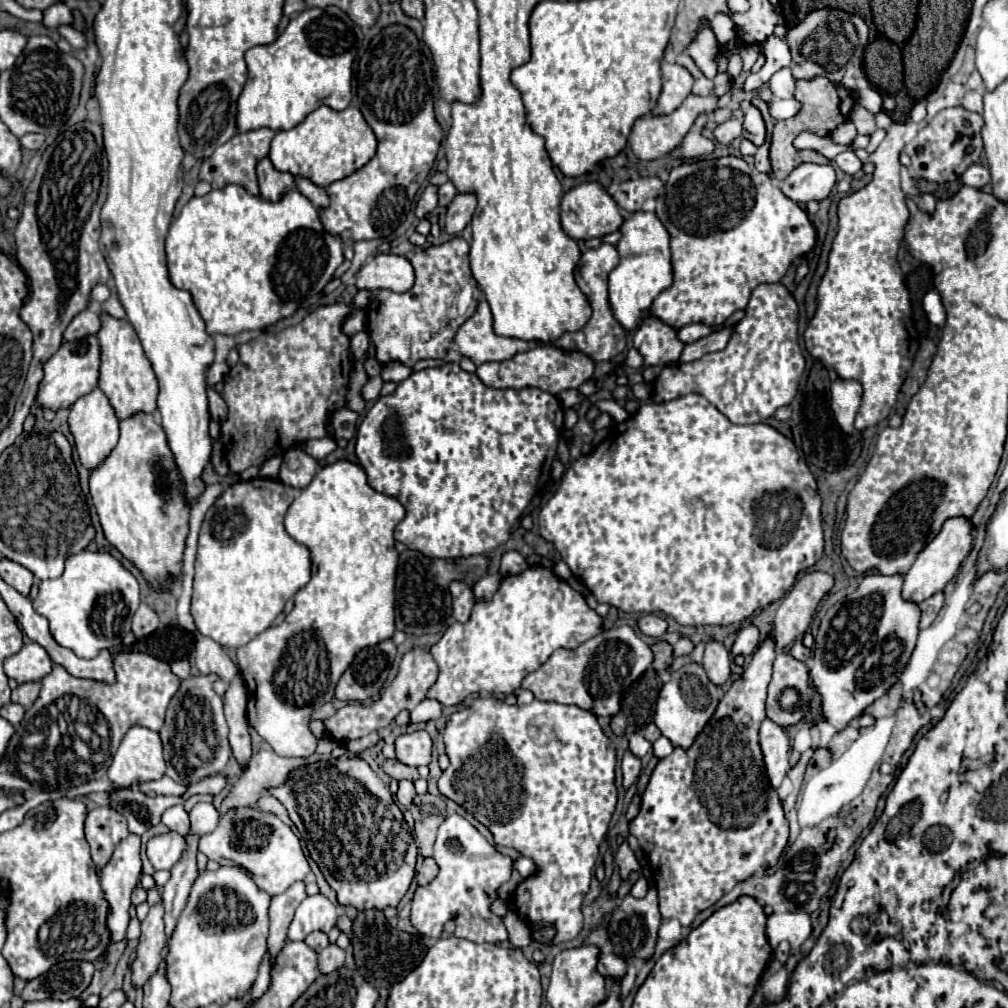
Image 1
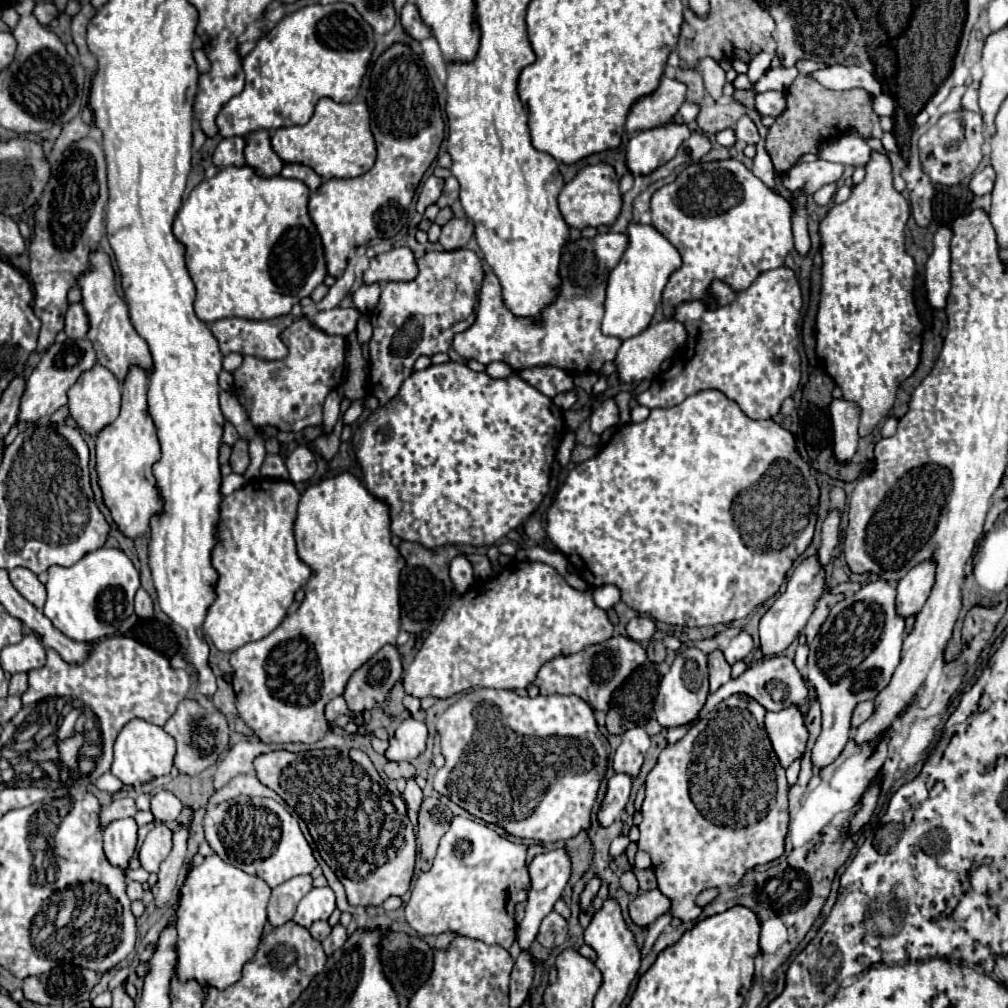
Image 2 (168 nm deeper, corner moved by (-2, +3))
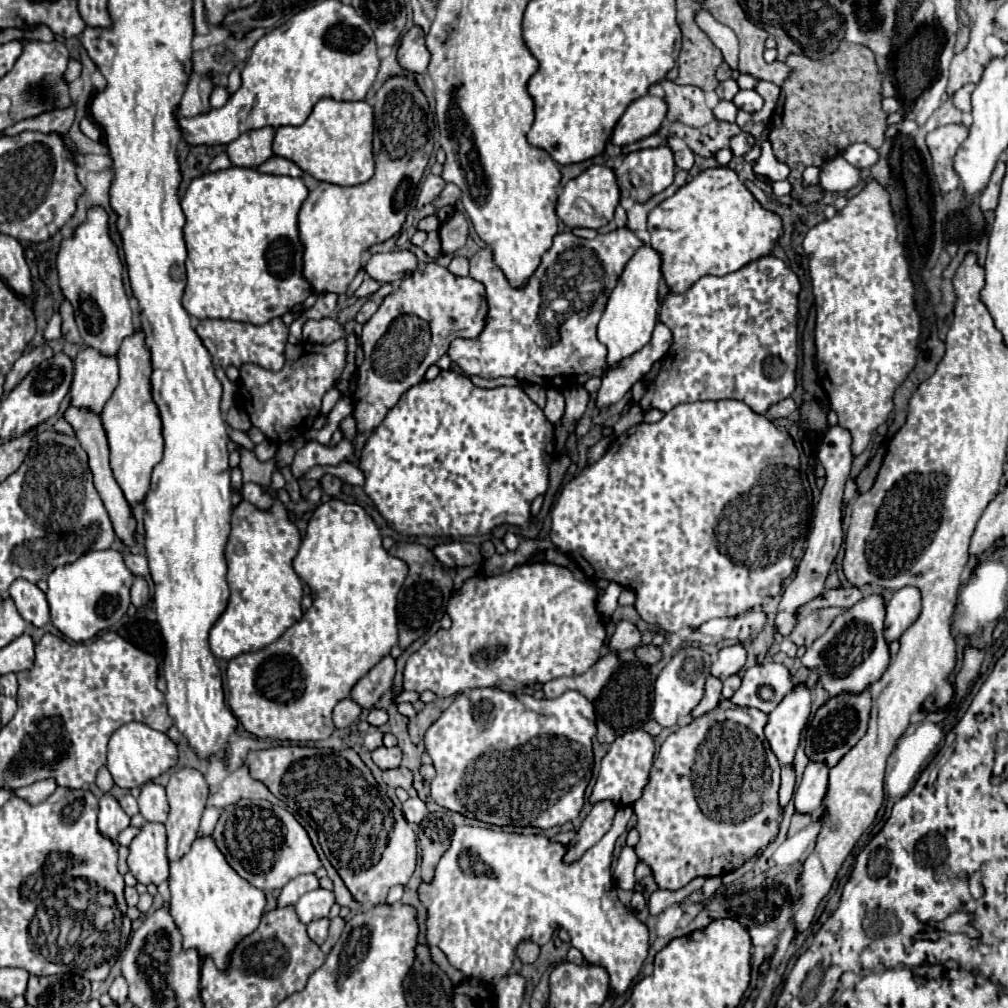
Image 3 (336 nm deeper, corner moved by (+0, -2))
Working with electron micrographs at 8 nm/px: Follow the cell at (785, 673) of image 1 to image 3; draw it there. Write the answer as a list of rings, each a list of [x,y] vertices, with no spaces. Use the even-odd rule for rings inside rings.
[[[766,661],[746,669],[740,689],[730,699],[734,705],[756,707],[764,713],[776,709],[776,705],[792,691],[792,679],[784,665]]]

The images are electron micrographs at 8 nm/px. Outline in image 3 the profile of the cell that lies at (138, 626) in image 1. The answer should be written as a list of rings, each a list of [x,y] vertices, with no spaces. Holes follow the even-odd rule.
[[[134,577],[134,585],[130,589],[130,595],[132,595],[132,605],[134,607],[142,607],[148,603],[148,583],[144,577]]]

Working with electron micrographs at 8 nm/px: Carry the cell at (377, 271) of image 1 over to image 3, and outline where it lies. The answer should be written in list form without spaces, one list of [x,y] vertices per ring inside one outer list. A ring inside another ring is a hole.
[[[390,251],[390,253],[376,253],[366,263],[366,273],[376,279],[378,283],[398,285],[404,277],[416,271],[416,255],[410,251]]]

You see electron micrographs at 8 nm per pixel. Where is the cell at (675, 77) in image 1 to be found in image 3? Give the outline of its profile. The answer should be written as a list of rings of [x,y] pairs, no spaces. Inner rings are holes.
[[[644,95],[632,101],[626,113],[616,123],[610,143],[624,147],[624,145],[630,145],[634,141],[654,135],[662,127],[662,121],[666,119],[666,109],[668,107],[664,99],[658,99],[652,95]]]

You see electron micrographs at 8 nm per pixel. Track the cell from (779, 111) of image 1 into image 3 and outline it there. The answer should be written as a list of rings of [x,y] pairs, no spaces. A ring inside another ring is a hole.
[[[740,89],[740,91],[734,95],[732,103],[734,103],[738,109],[744,109],[744,111],[748,111],[748,113],[756,113],[756,111],[762,109],[764,99],[762,99],[754,89],[752,89],[752,91]]]

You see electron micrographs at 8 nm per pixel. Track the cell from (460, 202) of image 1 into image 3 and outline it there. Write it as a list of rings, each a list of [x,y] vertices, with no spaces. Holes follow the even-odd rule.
[[[452,257],[452,263],[448,265],[448,271],[458,275],[458,277],[466,277],[468,275],[468,259],[464,257]]]

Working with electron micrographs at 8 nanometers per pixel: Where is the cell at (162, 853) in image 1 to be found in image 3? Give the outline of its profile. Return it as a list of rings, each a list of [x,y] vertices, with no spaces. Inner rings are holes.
[[[146,823],[130,843],[128,869],[144,885],[160,885],[168,879],[166,829],[162,823]]]

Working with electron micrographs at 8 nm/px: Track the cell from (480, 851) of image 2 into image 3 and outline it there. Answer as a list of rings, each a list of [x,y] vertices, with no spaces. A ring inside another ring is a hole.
[[[620,807],[610,831],[574,863],[564,863],[566,845],[550,841],[544,835],[518,835],[468,825],[456,827],[452,845],[436,867],[434,881],[422,883],[418,889],[420,901],[428,907],[428,943],[438,945],[446,953],[450,965],[462,971],[466,977],[482,979],[482,983],[492,987],[498,983],[498,979],[508,975],[520,943],[534,941],[542,947],[550,941],[554,931],[566,929],[572,947],[576,947],[588,963],[608,969],[612,991],[626,991],[642,969],[650,939],[648,927],[638,921],[638,917],[634,917],[626,905],[620,903],[618,893],[614,901],[614,881],[610,873],[614,843],[626,831],[630,815],[630,807]],[[494,881],[508,893],[494,893]]]

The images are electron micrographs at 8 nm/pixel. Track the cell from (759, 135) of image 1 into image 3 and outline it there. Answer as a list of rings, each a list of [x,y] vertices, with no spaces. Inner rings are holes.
[[[742,131],[740,135],[736,135],[736,137],[730,141],[730,149],[732,149],[732,153],[734,153],[736,157],[748,153],[748,151],[752,149],[752,145],[754,145],[752,135],[748,135],[748,133],[744,133],[744,131]]]

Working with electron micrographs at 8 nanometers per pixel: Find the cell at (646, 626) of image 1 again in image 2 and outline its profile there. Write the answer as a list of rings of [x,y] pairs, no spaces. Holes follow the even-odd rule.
[[[636,616],[636,618],[632,618],[628,622],[626,630],[628,630],[628,636],[632,640],[636,640],[636,642],[650,640],[652,634],[656,632],[656,622],[652,618],[648,618],[648,616]]]

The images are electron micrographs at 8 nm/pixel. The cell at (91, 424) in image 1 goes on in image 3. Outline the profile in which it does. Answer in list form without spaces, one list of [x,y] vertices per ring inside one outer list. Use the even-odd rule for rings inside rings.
[[[84,347],[74,359],[74,383],[70,389],[70,405],[88,407],[100,413],[118,385],[118,361],[106,357],[94,347]]]

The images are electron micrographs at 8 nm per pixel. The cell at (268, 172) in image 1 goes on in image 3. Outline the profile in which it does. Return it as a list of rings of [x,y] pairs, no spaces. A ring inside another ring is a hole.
[[[272,127],[252,129],[234,139],[226,151],[236,167],[258,167],[260,163],[272,157],[272,139]]]

